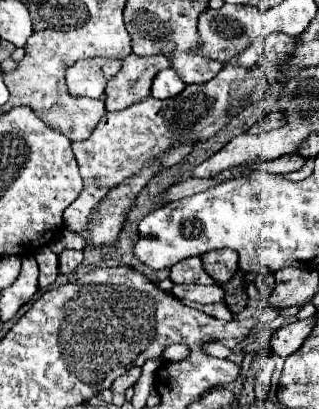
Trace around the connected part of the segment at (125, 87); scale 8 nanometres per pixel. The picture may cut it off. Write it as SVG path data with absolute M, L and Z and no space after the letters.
M130 53L124 59L122 69L108 81L106 111L120 111L126 109L130 103L144 101L150 95L152 79L166 67L170 67L170 57L138 57Z

